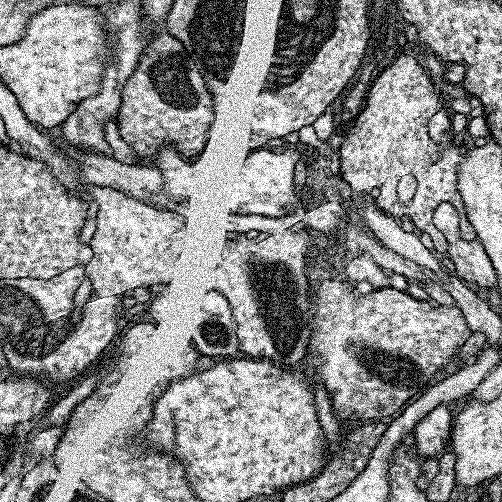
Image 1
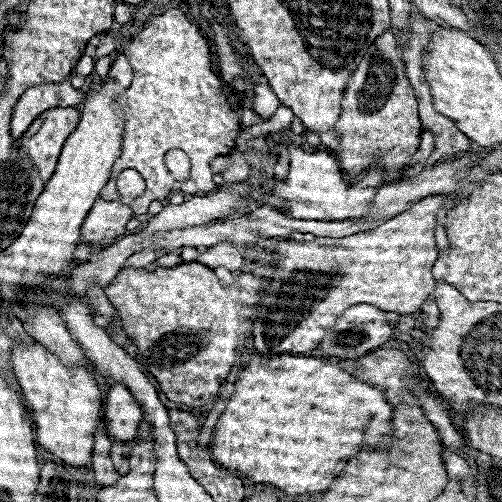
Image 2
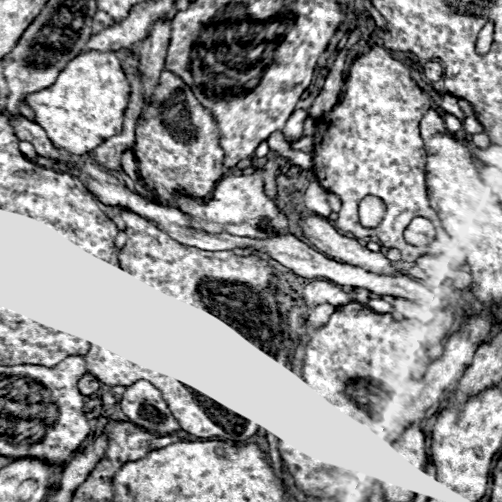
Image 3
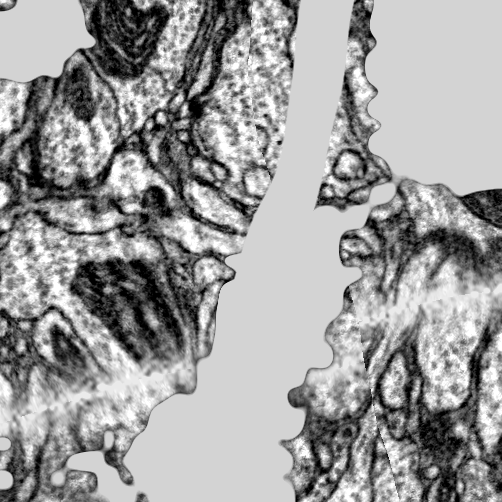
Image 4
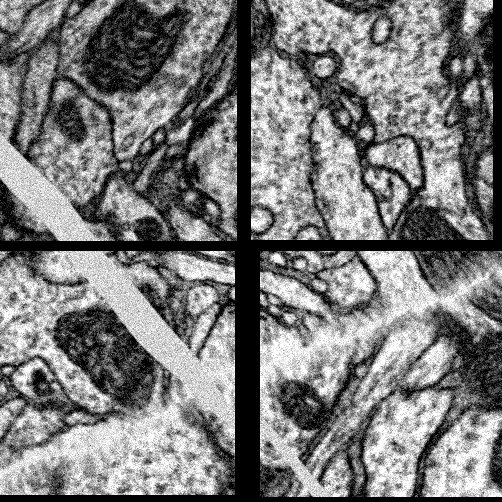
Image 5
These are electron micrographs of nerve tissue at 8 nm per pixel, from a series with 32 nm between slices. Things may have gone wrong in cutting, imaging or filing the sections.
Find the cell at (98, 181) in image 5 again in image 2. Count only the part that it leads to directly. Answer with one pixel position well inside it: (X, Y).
(379, 117)

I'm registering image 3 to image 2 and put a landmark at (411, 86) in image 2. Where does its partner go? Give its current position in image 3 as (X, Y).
(141, 115)

